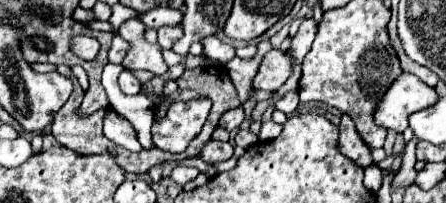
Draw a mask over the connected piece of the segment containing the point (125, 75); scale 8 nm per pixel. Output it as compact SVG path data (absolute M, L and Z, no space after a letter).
M123 70L119 74L119 86L125 94L139 94L141 92L141 82L129 70Z

